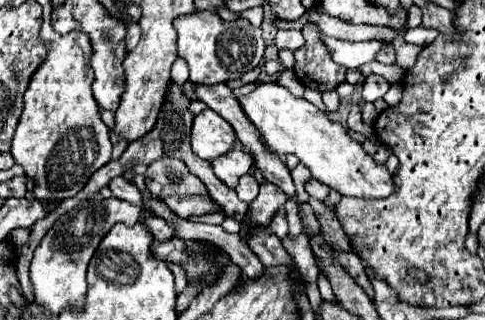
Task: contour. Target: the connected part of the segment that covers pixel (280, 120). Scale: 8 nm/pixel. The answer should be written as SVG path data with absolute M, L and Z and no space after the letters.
M259 83L255 91L237 97L237 101L273 153L297 155L299 161L311 169L311 175L331 189L361 199L379 199L393 193L393 179L387 167L377 165L373 157L363 151L361 143L347 135L347 129L341 123L331 121L307 99L291 95L287 87L277 83Z

